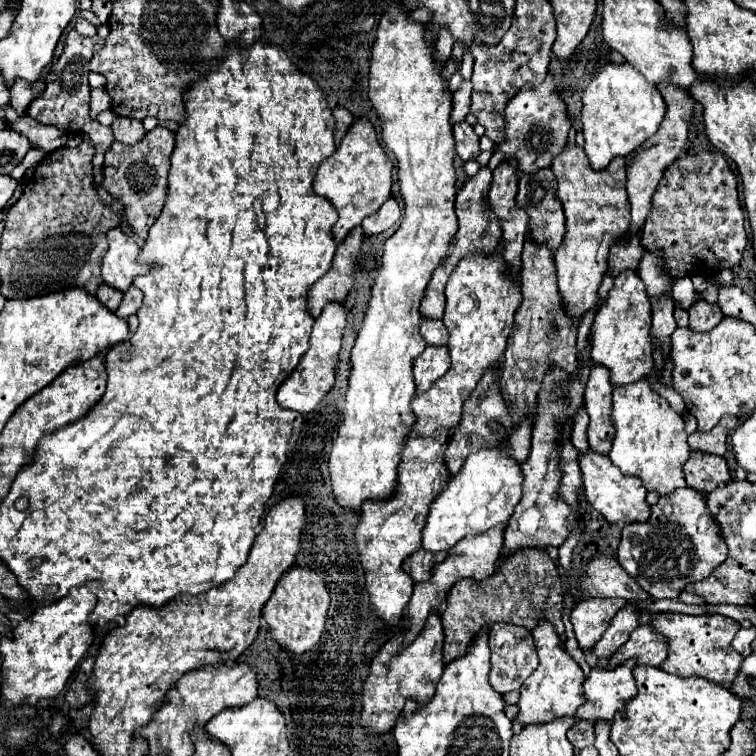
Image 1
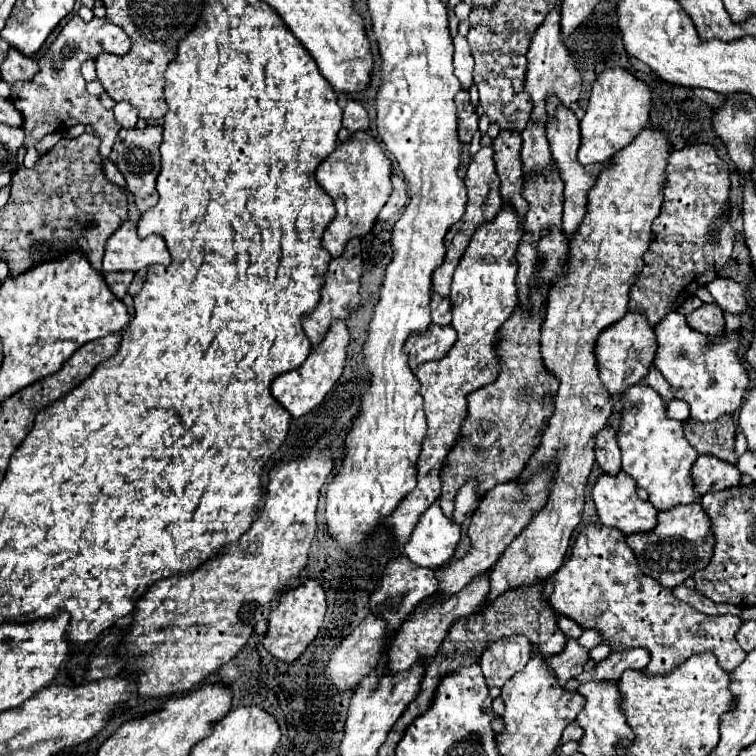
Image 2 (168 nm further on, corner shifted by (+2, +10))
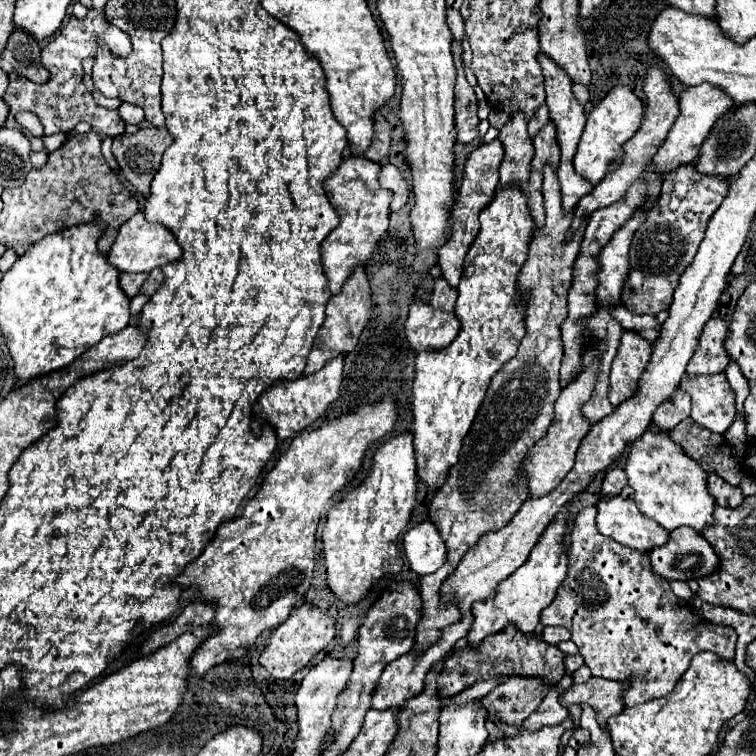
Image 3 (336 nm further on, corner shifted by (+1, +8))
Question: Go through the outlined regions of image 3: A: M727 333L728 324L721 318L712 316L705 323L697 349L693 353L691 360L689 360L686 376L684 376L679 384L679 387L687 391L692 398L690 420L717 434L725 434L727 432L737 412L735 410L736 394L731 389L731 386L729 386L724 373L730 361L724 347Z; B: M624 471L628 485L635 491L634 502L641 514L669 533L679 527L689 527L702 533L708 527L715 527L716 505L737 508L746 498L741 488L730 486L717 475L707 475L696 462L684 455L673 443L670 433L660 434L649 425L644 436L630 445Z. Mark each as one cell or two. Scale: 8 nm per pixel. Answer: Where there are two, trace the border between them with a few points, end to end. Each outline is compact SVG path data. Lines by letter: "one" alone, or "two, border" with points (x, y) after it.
A: two, border (723, 373), (704, 375), (686, 375)
B: two, border (708, 475), (706, 477), (706, 488), (716, 504)

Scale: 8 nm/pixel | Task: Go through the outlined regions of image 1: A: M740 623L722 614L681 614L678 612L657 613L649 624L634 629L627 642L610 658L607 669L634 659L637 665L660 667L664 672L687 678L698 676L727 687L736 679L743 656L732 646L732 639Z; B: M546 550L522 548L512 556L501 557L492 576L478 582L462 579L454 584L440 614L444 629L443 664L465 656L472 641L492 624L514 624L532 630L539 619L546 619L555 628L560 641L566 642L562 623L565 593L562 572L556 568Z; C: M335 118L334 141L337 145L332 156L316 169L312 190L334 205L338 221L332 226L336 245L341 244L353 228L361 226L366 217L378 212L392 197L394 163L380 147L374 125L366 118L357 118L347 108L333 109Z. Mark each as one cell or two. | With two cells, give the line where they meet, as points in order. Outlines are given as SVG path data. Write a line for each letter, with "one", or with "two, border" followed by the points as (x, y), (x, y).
A: two, border (649, 624), (667, 643), (667, 656), (659, 666)
B: one
C: two, border (354, 118), (347, 132), (339, 145)

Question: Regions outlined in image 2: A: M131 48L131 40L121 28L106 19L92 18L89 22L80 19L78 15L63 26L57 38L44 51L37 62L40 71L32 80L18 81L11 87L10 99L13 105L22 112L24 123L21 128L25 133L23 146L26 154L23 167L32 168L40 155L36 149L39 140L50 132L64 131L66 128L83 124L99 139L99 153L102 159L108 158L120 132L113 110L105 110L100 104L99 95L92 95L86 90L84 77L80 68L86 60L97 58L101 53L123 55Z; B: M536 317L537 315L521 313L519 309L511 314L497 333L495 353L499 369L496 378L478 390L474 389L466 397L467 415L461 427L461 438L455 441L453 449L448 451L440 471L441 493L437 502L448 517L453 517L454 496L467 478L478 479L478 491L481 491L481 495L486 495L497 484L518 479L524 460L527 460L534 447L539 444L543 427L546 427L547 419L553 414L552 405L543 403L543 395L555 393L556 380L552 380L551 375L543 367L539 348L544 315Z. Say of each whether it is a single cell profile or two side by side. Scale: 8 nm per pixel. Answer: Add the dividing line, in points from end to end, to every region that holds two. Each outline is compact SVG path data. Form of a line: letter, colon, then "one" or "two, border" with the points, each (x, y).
A: one
B: one

